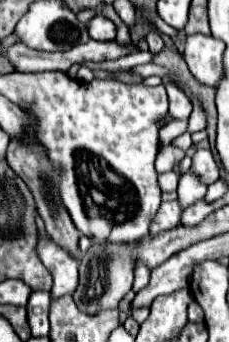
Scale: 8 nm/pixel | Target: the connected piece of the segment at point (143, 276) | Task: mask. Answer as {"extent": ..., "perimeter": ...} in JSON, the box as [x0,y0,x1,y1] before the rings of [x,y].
{"extent":[133,267,151,293],"perimeter":[[[137,267],[135,269],[135,281],[133,281],[133,291],[137,293],[139,289],[143,289],[147,283],[149,283],[149,275],[151,275],[151,271],[147,269],[147,267]]]}

